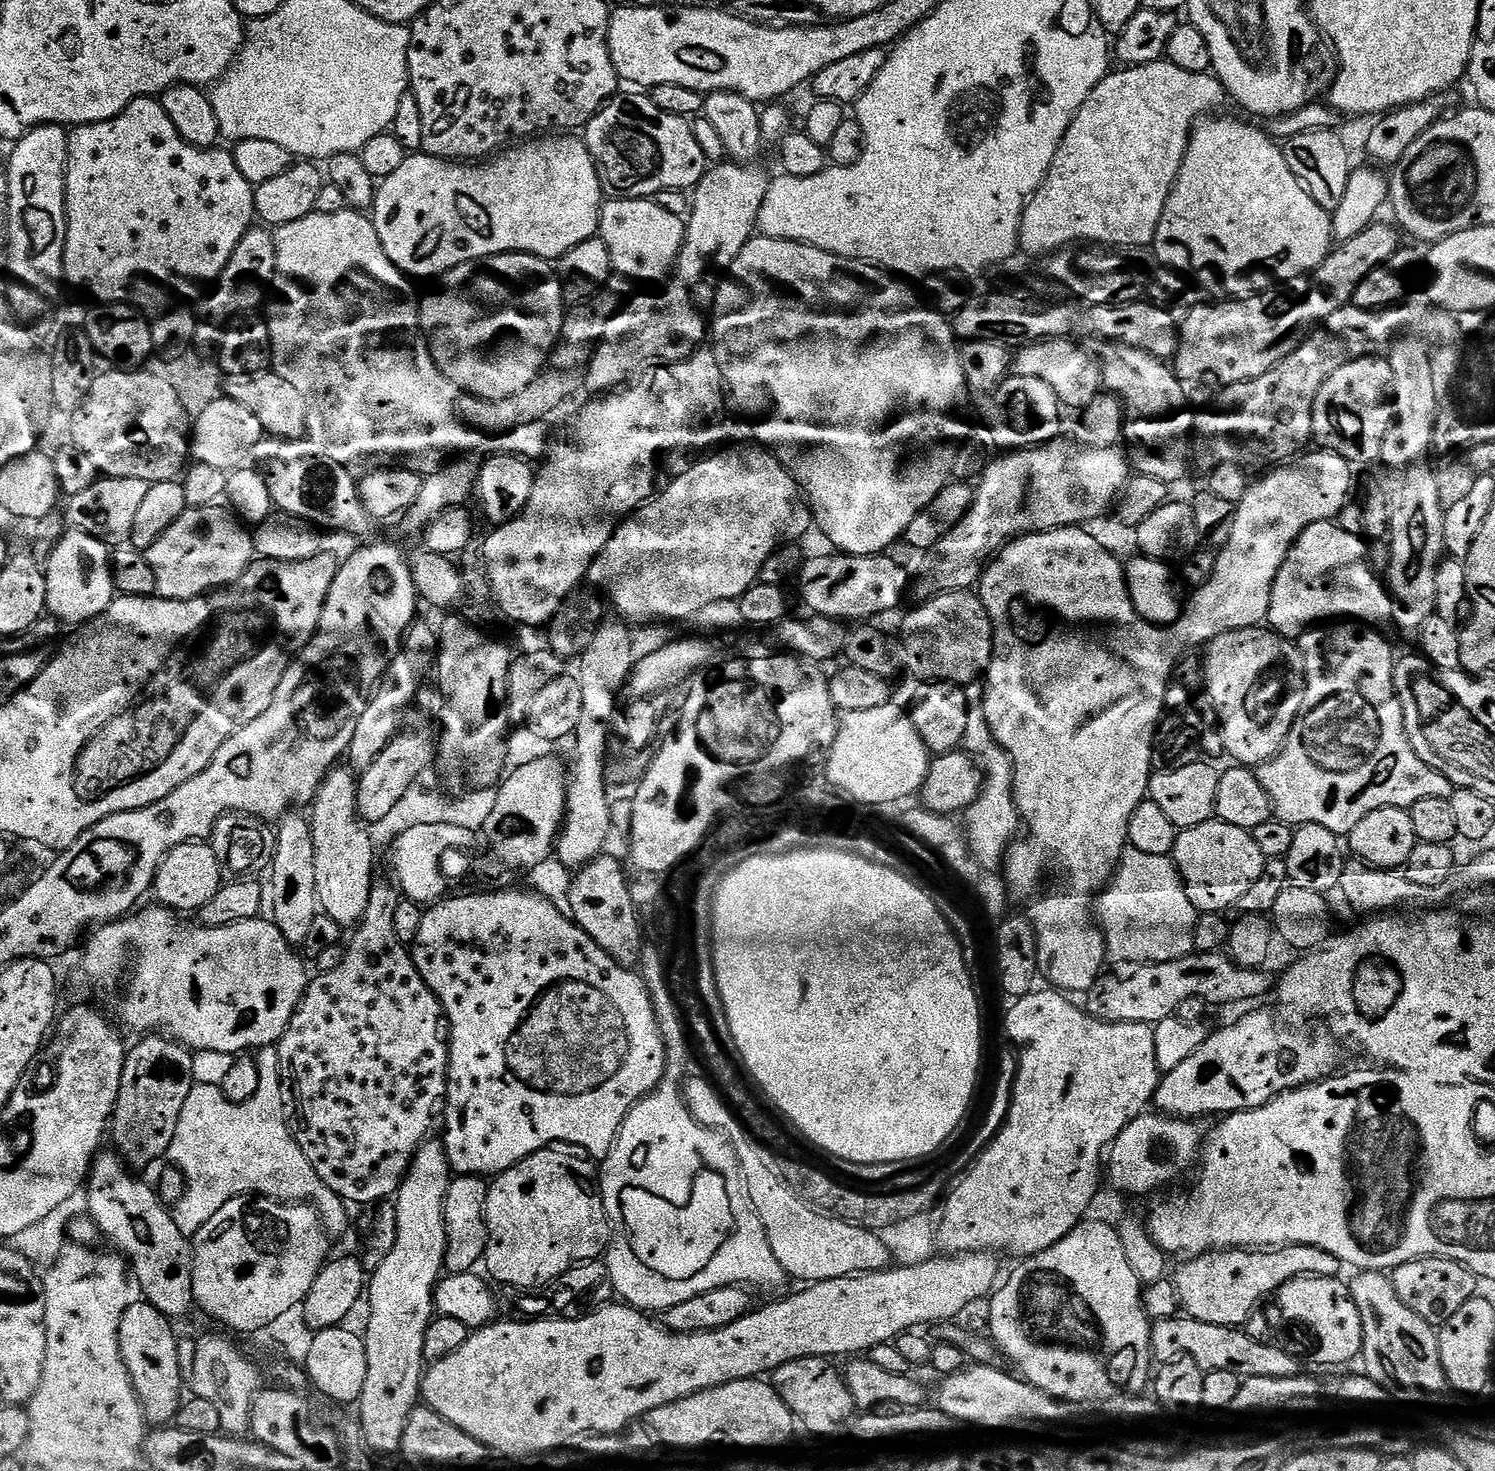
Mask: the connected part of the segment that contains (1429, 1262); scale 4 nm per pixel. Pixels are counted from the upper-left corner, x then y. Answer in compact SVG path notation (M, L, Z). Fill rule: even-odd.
M1423 1256L1417 1260L1406 1262L1402 1266L1391 1269L1394 1290L1414 1311L1426 1318L1434 1326L1443 1325L1459 1308L1477 1295L1478 1277L1472 1269L1462 1262L1451 1260L1445 1256Z

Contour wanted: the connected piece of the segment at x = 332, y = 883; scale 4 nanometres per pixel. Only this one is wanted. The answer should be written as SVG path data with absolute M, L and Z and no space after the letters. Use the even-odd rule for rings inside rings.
M351 767L333 768L317 790L315 801L310 808L316 902L323 915L334 918L334 922L342 926L359 924L370 902L370 890L374 883L372 867L376 864L372 836L368 833L371 831L356 812L357 783L357 777Z

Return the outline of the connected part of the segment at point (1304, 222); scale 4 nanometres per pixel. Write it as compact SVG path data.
M1220 118L1199 121L1188 138L1188 152L1162 210L1151 251L1156 251L1163 267L1173 268L1197 289L1213 292L1216 298L1254 296L1283 281L1308 275L1334 247L1330 213L1310 198L1290 170L1283 147L1265 129L1264 133L1244 120L1216 119Z

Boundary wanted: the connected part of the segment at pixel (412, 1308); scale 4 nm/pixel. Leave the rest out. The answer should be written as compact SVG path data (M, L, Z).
M429 1138L412 1156L412 1164L394 1197L394 1246L366 1284L368 1325L362 1328L366 1346L366 1384L362 1386L358 1401L358 1423L363 1443L373 1453L400 1452L406 1418L422 1396L426 1326L434 1315L436 1286L445 1271L444 1199L449 1183L450 1169L444 1141Z

